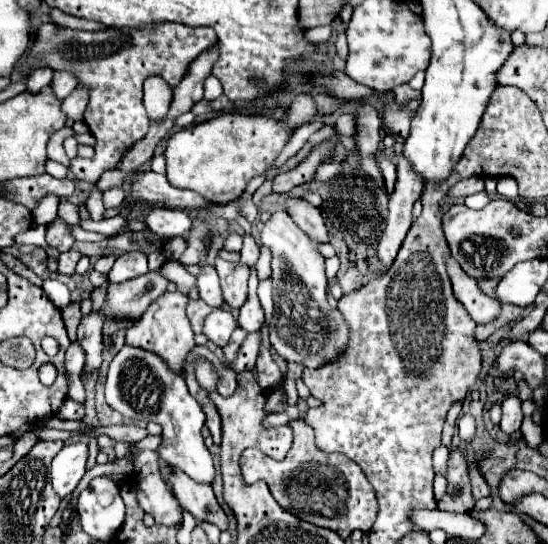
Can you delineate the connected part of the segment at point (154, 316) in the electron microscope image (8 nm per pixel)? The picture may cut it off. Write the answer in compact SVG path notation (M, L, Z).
M181 292L161 294L161 298L157 298L157 302L153 302L153 306L149 306L149 310L127 330L127 344L157 352L161 358L167 360L167 364L175 372L183 374L183 362L187 352L193 348L193 338L195 338L191 322L185 314L185 306L187 306L187 298Z

